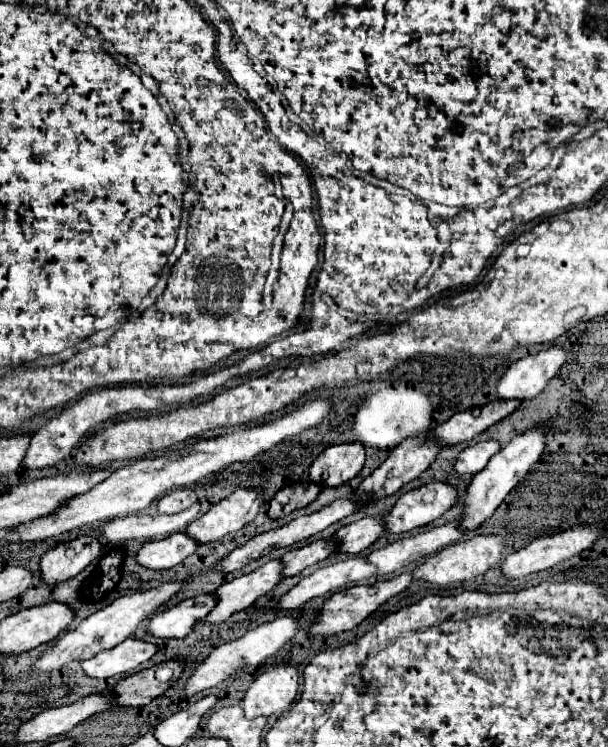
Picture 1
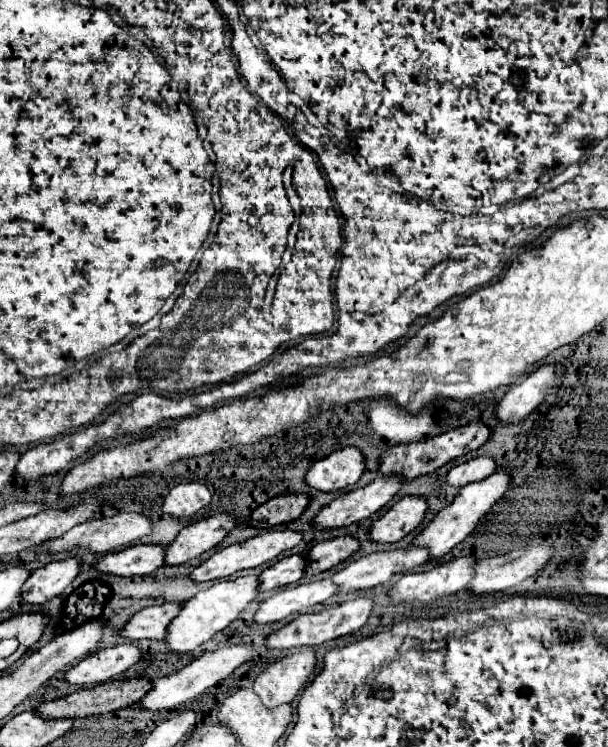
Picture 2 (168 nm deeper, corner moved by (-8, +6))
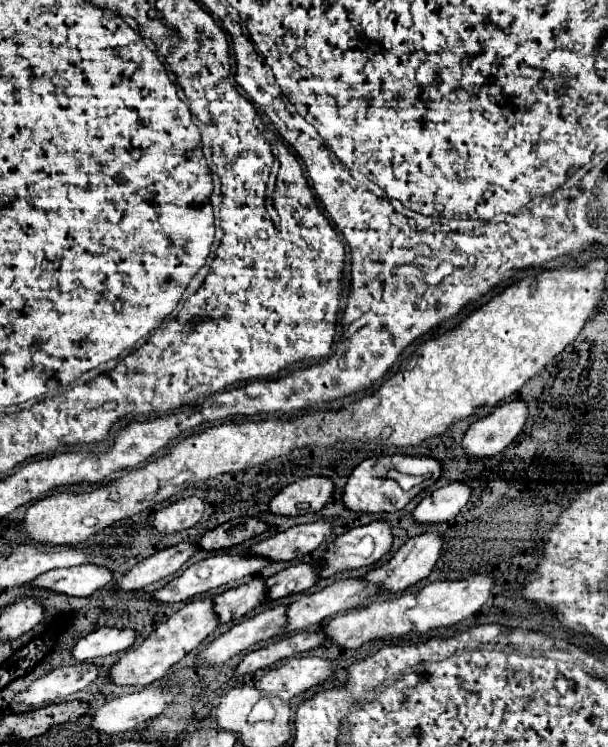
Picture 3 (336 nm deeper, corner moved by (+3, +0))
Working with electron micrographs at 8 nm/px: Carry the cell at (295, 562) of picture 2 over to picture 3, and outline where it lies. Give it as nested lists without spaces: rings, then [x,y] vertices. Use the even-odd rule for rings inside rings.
[[[252,579],[250,583],[236,587],[236,589],[228,589],[224,593],[220,593],[214,601],[216,601],[216,615],[220,619],[220,623],[234,623],[240,617],[248,615],[252,609],[258,609],[264,603],[264,595],[266,595],[266,581],[264,579]]]

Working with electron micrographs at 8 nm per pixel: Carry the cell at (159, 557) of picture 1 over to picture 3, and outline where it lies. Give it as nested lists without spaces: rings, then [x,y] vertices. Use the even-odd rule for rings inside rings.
[[[78,565],[68,569],[52,569],[32,581],[34,587],[50,589],[64,595],[88,597],[112,583],[112,571],[100,565]]]

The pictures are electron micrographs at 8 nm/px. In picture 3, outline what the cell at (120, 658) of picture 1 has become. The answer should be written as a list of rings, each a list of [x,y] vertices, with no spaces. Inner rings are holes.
[[[78,663],[70,667],[58,667],[48,675],[36,679],[24,693],[16,695],[16,701],[28,707],[44,707],[50,703],[62,703],[70,695],[86,689],[100,675],[100,667],[94,663]]]

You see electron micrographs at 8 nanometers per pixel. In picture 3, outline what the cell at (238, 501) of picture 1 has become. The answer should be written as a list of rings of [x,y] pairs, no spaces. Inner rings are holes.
[[[180,541],[172,547],[166,547],[154,555],[150,555],[148,559],[140,561],[132,571],[128,571],[118,581],[118,589],[122,589],[122,591],[144,589],[146,585],[176,573],[198,551],[200,551],[200,547],[192,541]]]

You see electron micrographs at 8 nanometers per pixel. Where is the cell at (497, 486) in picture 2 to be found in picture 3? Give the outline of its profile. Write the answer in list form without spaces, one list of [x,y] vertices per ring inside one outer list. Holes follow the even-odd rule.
[[[428,531],[416,537],[410,537],[390,561],[374,567],[366,579],[380,583],[392,593],[400,593],[406,587],[426,579],[436,565],[442,551],[444,537],[436,531]]]

